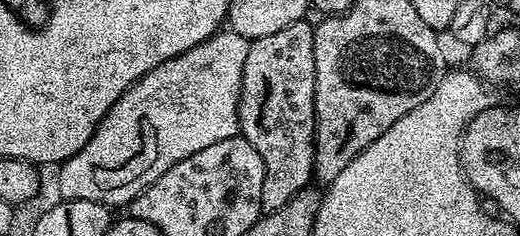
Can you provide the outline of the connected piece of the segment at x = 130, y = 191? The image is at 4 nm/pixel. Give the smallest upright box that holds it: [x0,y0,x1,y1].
[57,30,250,206]

